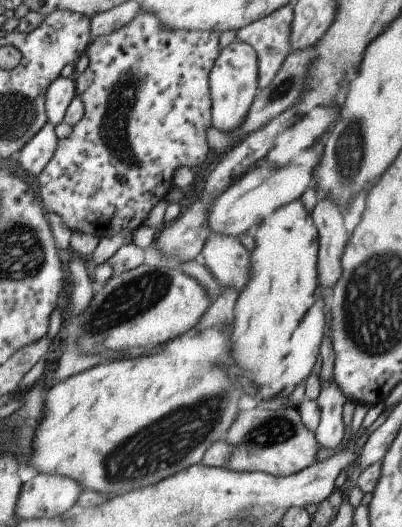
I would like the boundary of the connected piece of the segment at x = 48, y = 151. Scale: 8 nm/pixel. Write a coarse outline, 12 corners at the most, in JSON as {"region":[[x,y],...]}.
{"region":[[46,128],[19,153],[19,165],[38,177],[54,159],[59,141]]}

